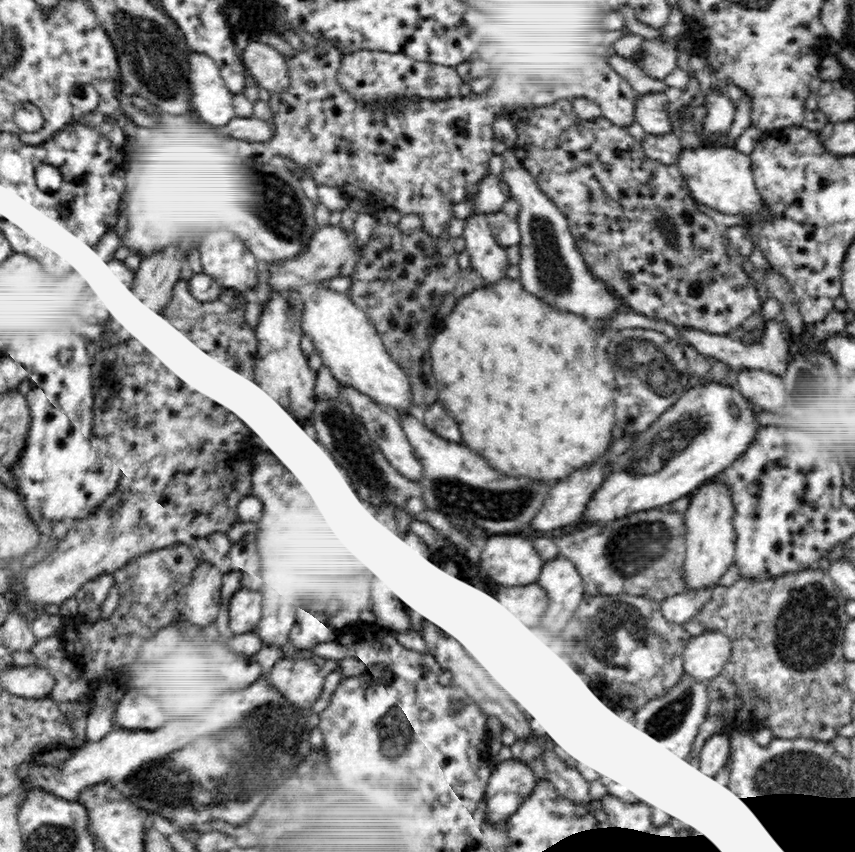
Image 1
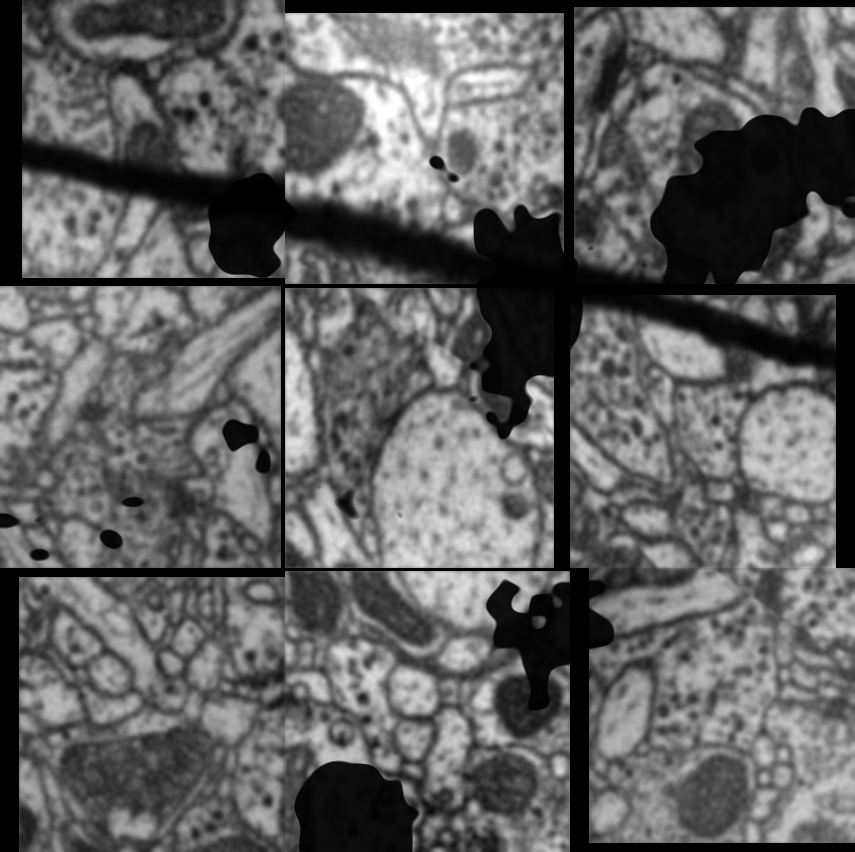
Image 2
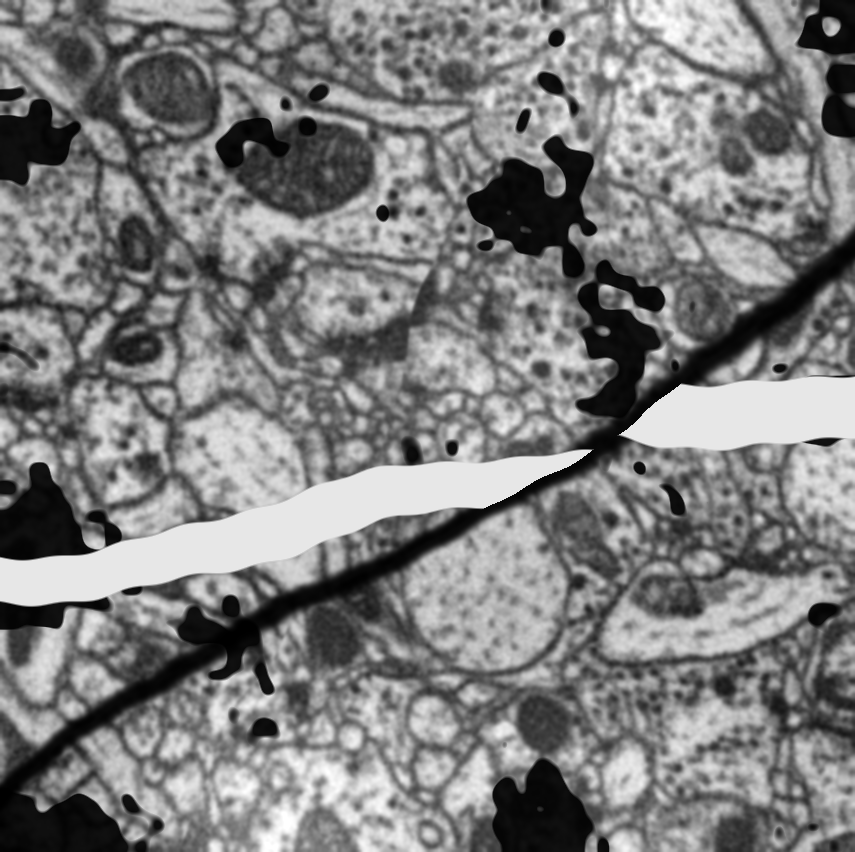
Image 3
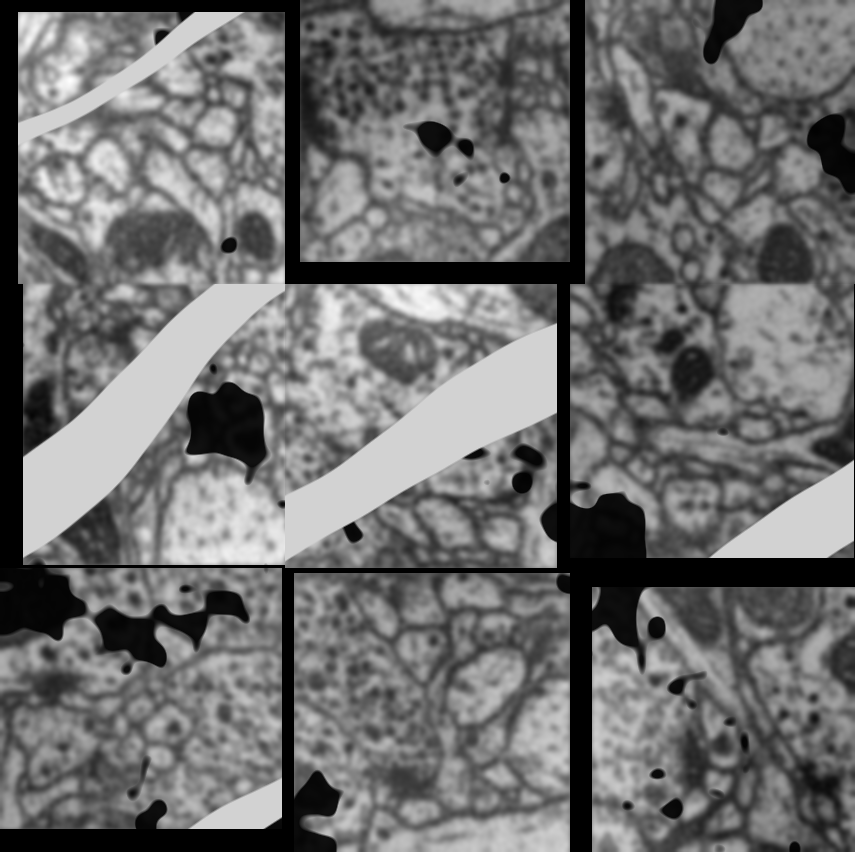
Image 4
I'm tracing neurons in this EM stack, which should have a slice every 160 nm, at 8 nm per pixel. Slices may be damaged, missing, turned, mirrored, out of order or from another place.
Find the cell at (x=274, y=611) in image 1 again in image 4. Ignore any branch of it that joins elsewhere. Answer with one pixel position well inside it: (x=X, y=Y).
(x=213, y=169)

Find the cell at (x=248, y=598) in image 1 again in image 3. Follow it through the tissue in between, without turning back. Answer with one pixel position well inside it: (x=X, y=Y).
(x=178, y=744)

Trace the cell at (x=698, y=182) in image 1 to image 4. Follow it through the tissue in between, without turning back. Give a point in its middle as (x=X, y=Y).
(x=479, y=689)

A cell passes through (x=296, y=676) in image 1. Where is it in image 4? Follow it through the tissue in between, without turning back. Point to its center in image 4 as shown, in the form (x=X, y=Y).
(x=261, y=227)

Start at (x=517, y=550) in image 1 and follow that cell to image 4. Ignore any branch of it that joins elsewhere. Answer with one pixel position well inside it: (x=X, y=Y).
(x=731, y=149)

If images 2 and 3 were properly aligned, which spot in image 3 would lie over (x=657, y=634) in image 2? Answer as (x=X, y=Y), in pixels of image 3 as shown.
(x=661, y=667)

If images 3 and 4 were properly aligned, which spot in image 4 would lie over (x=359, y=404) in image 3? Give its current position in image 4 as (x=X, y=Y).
(x=81, y=295)

